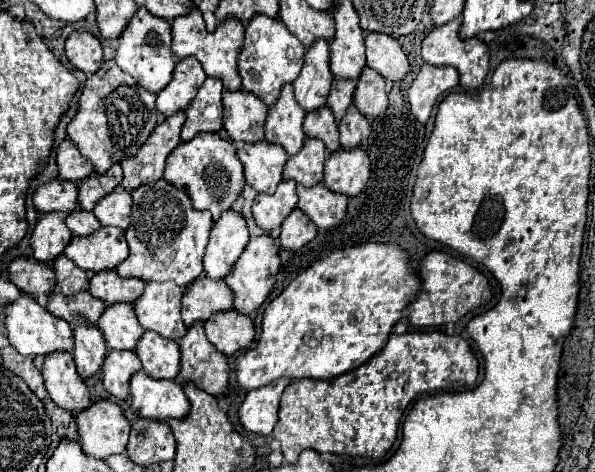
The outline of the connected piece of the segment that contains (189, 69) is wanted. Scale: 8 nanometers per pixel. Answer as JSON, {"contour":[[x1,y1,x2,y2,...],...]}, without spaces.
{"contour":[[187,56,175,64,171,82,157,94,157,110,163,116,171,116,177,110,185,110,205,80,205,72,197,58]]}

